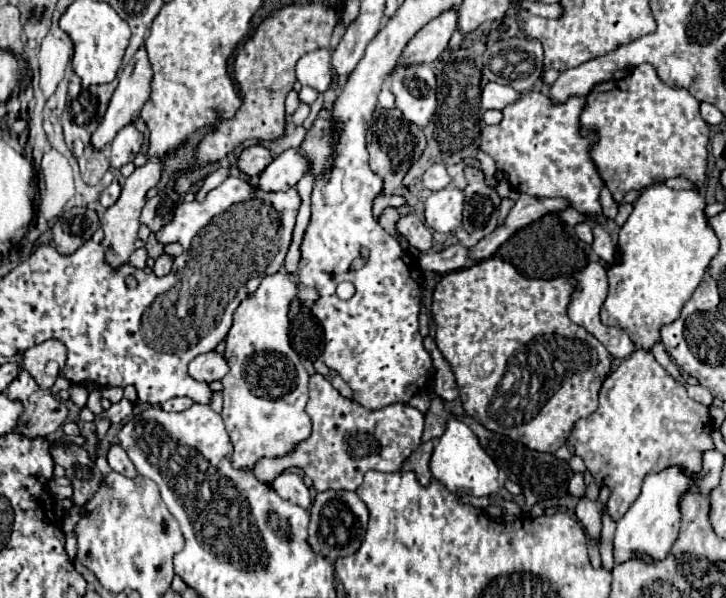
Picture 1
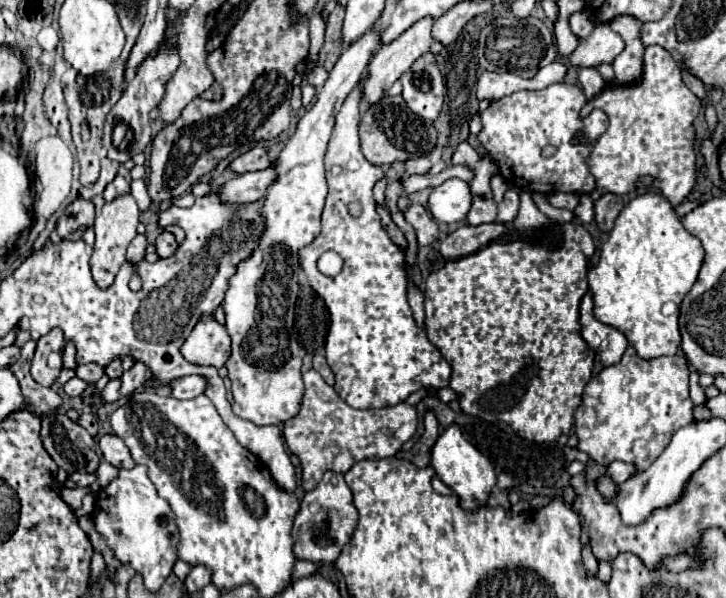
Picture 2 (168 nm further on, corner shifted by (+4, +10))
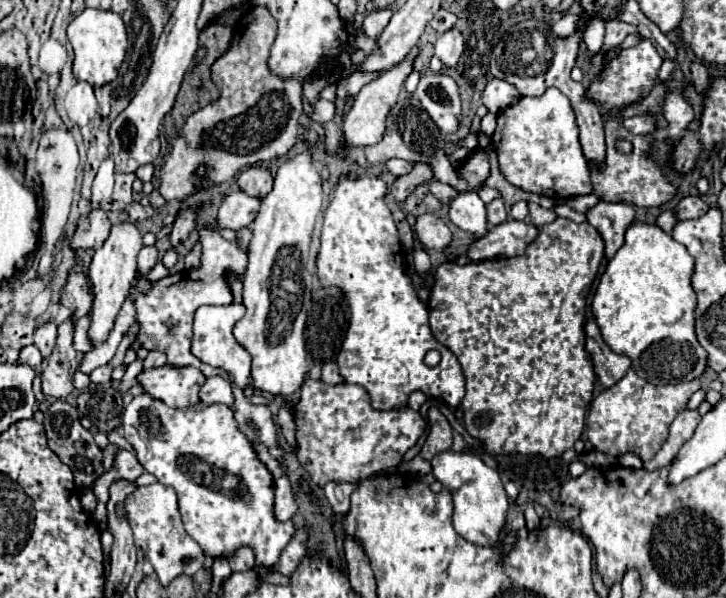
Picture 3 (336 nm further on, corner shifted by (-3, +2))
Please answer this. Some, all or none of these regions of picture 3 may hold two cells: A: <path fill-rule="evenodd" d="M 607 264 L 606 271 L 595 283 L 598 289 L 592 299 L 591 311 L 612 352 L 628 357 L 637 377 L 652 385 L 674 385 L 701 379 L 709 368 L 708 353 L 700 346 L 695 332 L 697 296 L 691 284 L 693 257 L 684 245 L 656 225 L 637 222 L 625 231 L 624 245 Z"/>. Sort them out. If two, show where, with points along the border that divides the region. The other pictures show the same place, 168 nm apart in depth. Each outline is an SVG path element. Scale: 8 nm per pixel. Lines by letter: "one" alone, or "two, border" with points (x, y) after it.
A: one

